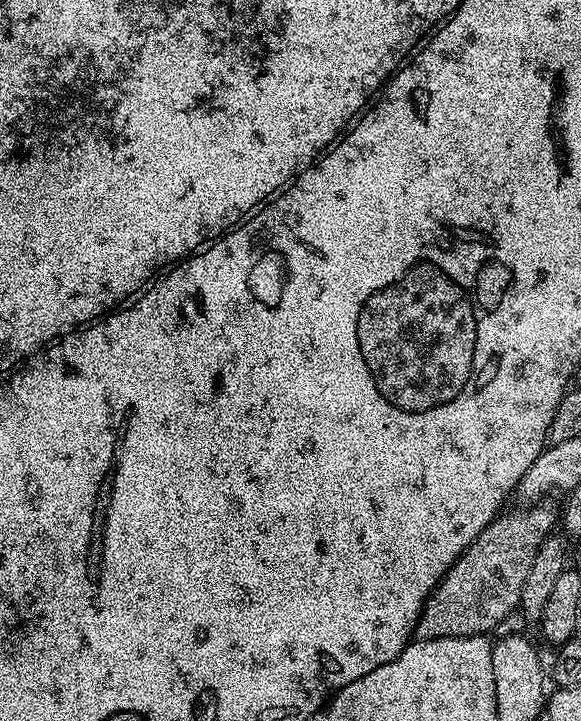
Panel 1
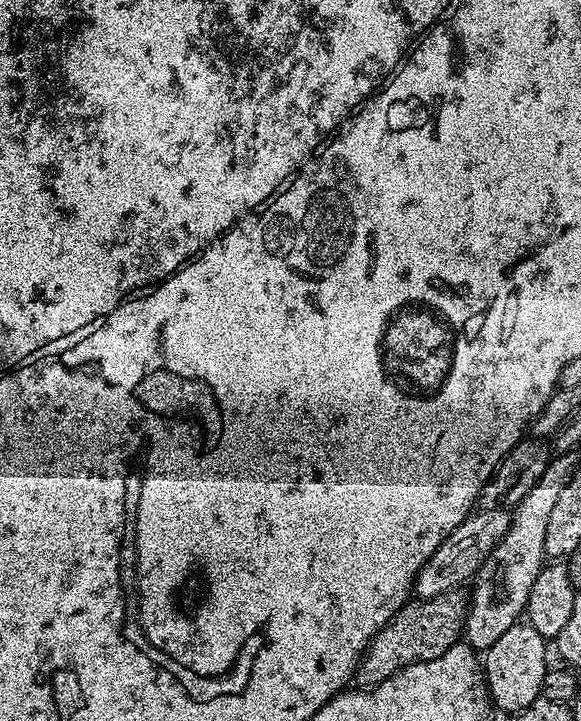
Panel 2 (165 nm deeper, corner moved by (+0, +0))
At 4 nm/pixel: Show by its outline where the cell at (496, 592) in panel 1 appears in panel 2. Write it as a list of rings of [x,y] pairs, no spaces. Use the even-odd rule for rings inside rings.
[[[457,590],[438,594],[433,600],[417,599],[405,604],[389,624],[381,627],[369,644],[368,651],[356,670],[355,683],[360,683],[357,685],[361,689],[375,688],[406,666],[446,654],[450,646],[458,643],[458,637],[464,631],[464,620],[468,616],[469,597],[462,593],[463,591]]]

